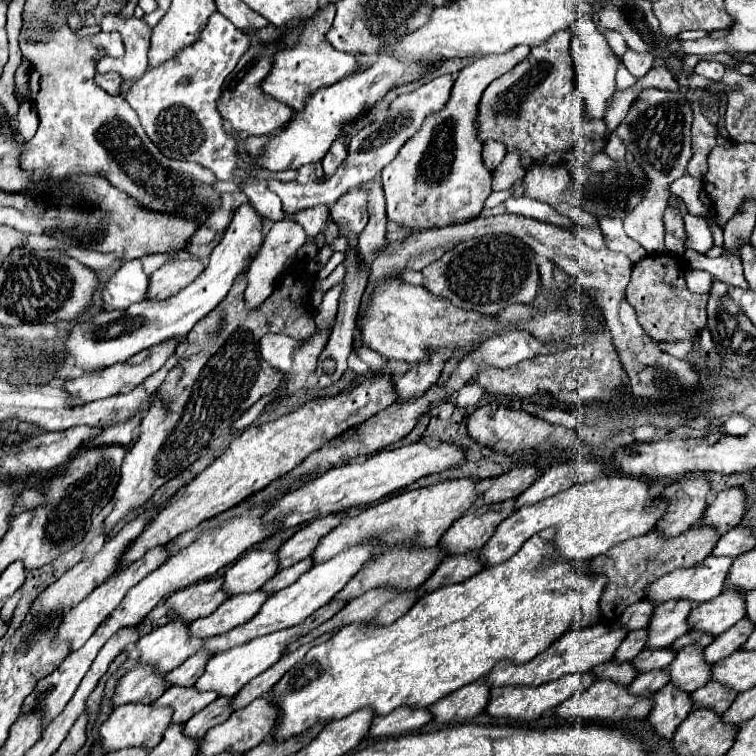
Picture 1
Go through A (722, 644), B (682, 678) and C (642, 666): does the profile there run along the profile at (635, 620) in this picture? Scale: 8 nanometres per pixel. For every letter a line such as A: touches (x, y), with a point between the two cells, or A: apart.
A: apart
B: apart
C: apart

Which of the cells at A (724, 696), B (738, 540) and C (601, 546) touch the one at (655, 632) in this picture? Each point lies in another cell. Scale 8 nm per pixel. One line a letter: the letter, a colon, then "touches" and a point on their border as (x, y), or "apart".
A: apart
B: apart
C: apart

